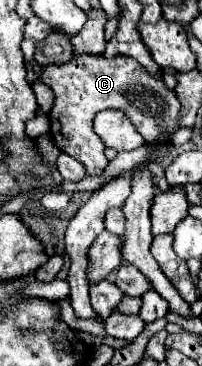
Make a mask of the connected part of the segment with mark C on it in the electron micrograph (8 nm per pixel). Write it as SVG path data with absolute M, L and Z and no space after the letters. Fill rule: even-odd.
M82 55L60 67L42 67L42 81L52 87L56 103L50 111L50 135L56 147L80 161L86 167L88 177L98 177L108 159L104 155L104 143L92 131L92 119L98 111L120 109L128 115L146 143L158 137L170 137L180 127L180 101L162 79L152 77L138 61L130 57L104 59L102 55Z

